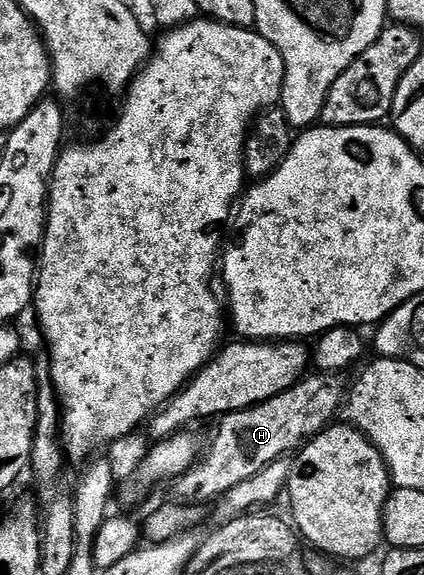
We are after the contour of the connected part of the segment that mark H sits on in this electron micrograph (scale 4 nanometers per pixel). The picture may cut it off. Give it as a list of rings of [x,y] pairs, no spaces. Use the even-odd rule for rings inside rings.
[[[316,372],[313,375],[313,378],[301,378],[286,392],[259,402],[249,410],[236,410],[233,414],[223,415],[212,443],[209,446],[207,443],[196,465],[171,483],[170,489],[176,497],[173,499],[180,504],[215,503],[226,492],[230,492],[230,488],[238,488],[242,480],[250,480],[250,476],[262,472],[262,468],[271,462],[288,458],[293,452],[299,451],[309,438],[315,438],[335,419],[332,418],[335,414],[341,413],[346,386],[336,379],[339,377],[335,373]]]

